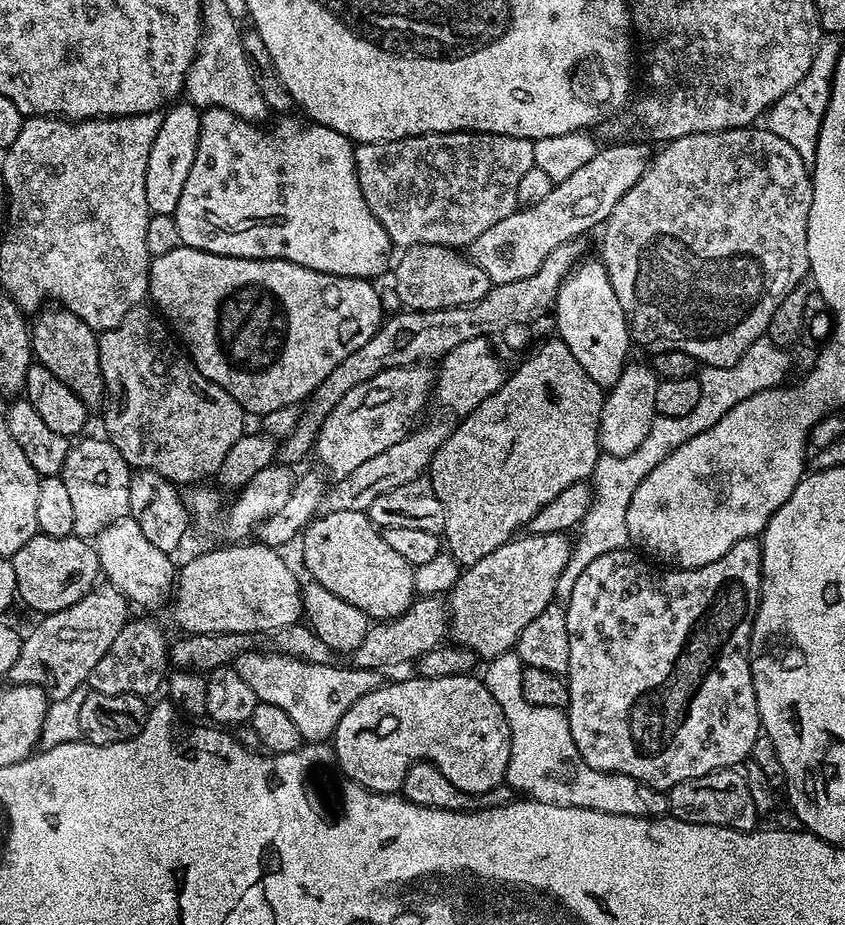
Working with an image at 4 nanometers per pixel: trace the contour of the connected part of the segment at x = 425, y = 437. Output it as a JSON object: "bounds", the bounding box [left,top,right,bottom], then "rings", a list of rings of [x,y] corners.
{"bounds":[321,422,451,512],"rings":[[[432,422],[420,429],[413,429],[405,436],[402,442],[395,443],[387,450],[382,450],[377,457],[362,462],[361,466],[348,476],[337,479],[332,488],[329,487],[324,494],[321,504],[324,512],[334,510],[354,510],[365,512],[375,498],[385,492],[400,486],[405,482],[412,482],[414,478],[423,475],[432,463],[433,456],[441,448],[451,432],[451,425],[444,422]]]}

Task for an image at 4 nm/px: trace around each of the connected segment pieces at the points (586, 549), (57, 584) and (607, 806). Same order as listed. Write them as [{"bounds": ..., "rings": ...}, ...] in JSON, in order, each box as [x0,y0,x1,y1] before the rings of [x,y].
[{"bounds":[555,338,789,602],"rings":[[[761,338],[753,342],[746,350],[746,354],[742,354],[742,358],[734,362],[734,366],[729,368],[701,367],[698,372],[700,381],[698,406],[694,406],[690,414],[682,418],[657,415],[650,426],[650,434],[646,434],[638,450],[625,456],[601,455],[590,477],[592,505],[578,529],[580,537],[575,537],[571,545],[568,565],[558,578],[555,593],[557,601],[567,602],[571,592],[574,591],[574,582],[578,582],[579,576],[586,571],[586,566],[590,566],[590,562],[594,562],[594,558],[602,558],[602,554],[610,554],[619,548],[629,547],[626,510],[630,506],[630,498],[634,498],[634,490],[638,490],[638,484],[646,478],[646,474],[650,474],[650,470],[654,470],[654,466],[658,466],[662,458],[678,450],[682,442],[690,442],[694,434],[702,434],[702,430],[710,430],[710,426],[714,426],[714,422],[718,422],[722,414],[738,406],[738,402],[750,398],[750,394],[781,387],[789,379],[787,378],[787,354],[788,352],[783,347],[776,345],[772,340]]]},{"bounds":[10,534,101,614],"rings":[[[37,534],[10,557],[14,566],[14,582],[19,603],[33,608],[36,614],[66,610],[91,592],[101,575],[95,547],[75,534],[54,538]]]},{"bounds":[482,651,649,815],"rings":[[[515,651],[504,652],[489,659],[486,666],[488,669],[482,673],[482,679],[490,694],[494,694],[494,702],[502,706],[502,714],[506,714],[506,722],[512,735],[510,762],[504,778],[513,793],[554,806],[574,806],[598,810],[602,814],[649,815],[648,800],[634,778],[617,772],[594,770],[578,754],[574,734],[570,734],[570,722],[561,709],[534,706],[526,702],[522,694],[525,666]]]}]

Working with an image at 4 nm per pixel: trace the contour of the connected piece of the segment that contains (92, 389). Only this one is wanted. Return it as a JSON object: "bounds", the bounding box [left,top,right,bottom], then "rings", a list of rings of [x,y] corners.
{"bounds":[31,306,104,410],"rings":[[[48,306],[31,321],[32,355],[54,378],[66,382],[78,398],[90,410],[96,410],[104,402],[104,379],[100,365],[100,341],[96,329],[86,326],[78,314],[63,306]]]}

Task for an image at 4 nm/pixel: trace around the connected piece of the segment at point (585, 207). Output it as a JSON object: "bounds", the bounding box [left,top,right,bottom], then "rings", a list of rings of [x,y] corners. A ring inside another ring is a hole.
{"bounds":[466,143,654,284],"rings":[[[647,143],[644,144],[612,144],[609,148],[601,147],[594,158],[583,164],[571,178],[566,178],[566,182],[553,184],[550,194],[546,194],[542,202],[518,208],[510,217],[490,226],[490,230],[485,230],[479,238],[474,238],[474,242],[466,249],[468,259],[482,266],[493,284],[521,281],[536,273],[550,251],[567,241],[583,237],[586,235],[584,233],[594,227],[597,229],[608,220],[618,198],[622,198],[622,194],[626,194],[626,190],[630,190],[630,186],[634,186],[634,182],[638,182],[638,178],[642,178],[642,174],[648,169],[648,161],[652,159],[654,152],[647,148]]]}

